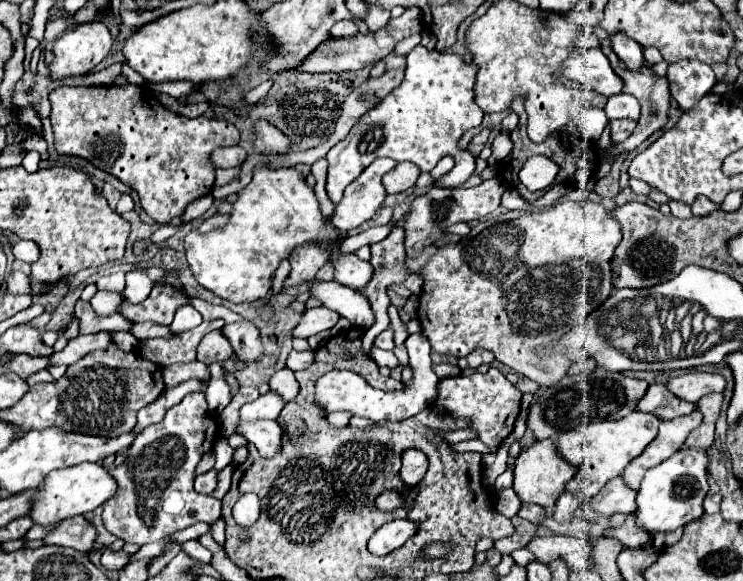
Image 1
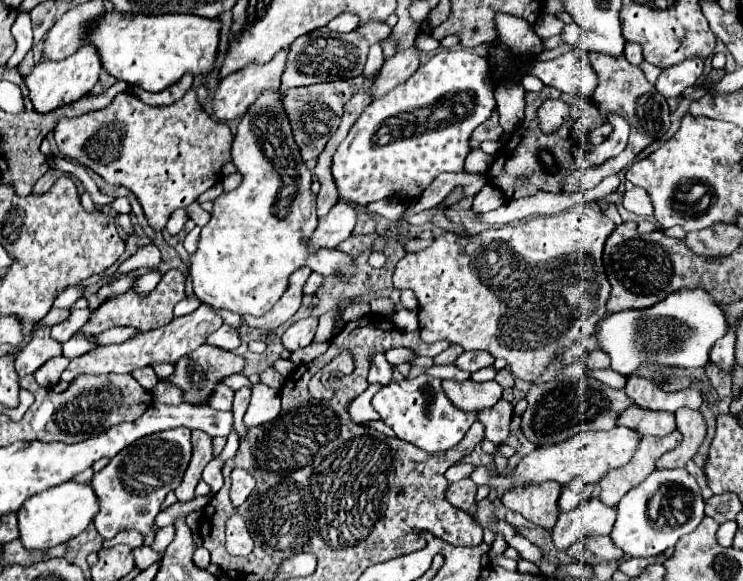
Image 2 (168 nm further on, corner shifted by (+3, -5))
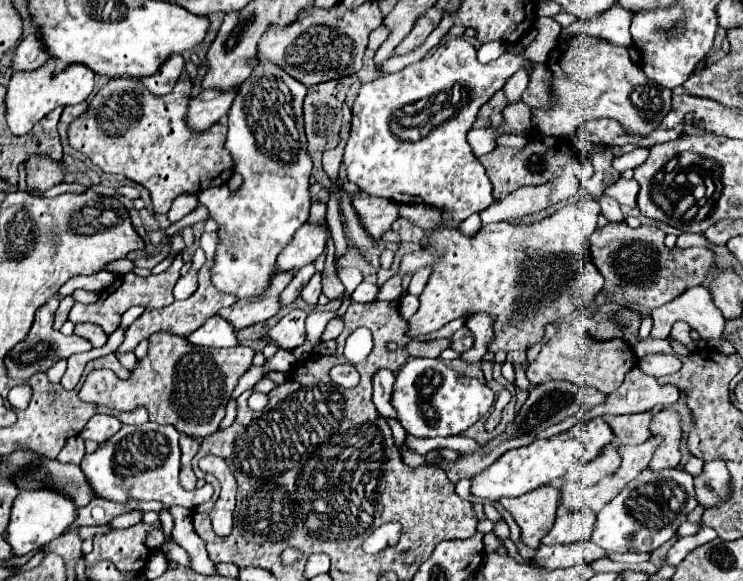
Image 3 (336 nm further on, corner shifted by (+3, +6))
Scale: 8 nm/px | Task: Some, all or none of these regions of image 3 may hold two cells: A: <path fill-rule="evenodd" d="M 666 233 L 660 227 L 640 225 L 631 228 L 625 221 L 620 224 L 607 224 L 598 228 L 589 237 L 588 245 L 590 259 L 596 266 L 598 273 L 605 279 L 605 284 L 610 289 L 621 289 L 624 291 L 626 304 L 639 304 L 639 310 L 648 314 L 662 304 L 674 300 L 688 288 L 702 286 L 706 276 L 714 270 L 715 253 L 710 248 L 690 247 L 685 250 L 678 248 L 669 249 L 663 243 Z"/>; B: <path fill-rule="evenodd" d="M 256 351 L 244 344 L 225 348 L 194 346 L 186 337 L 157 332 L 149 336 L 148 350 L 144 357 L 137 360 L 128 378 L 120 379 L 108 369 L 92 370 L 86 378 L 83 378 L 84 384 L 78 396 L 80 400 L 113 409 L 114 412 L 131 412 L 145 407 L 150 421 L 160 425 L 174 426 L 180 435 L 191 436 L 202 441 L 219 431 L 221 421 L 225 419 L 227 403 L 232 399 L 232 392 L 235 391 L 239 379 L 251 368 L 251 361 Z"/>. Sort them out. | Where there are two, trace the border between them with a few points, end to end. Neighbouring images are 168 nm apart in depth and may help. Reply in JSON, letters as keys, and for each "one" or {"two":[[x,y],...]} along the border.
{"A":"one","B":"one"}

